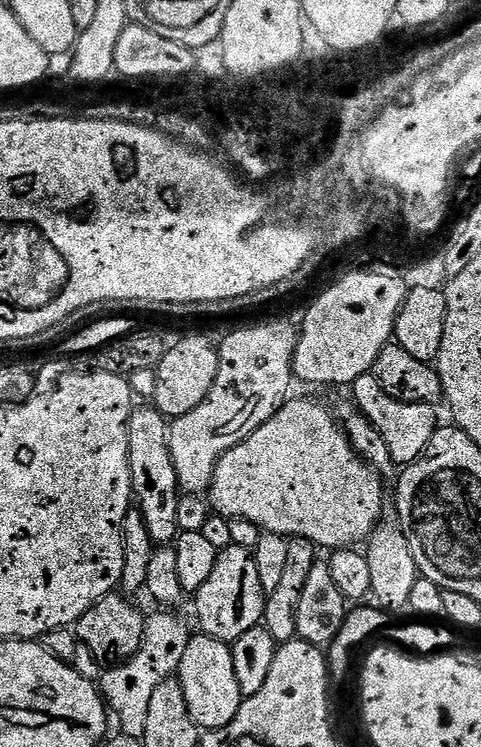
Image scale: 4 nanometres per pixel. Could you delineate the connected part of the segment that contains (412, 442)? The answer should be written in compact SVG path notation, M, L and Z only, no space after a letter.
M369 374L358 378L350 386L350 392L356 399L356 404L361 415L364 415L370 423L379 430L386 442L386 450L390 450L392 463L396 466L412 464L430 446L430 438L434 438L438 421L436 421L437 409L431 404L419 404L418 402L406 402L398 398L390 398L386 390L378 382L375 374Z

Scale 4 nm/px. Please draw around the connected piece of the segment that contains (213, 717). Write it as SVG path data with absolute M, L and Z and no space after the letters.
M196 634L191 637L186 654L182 657L178 673L183 693L186 694L186 704L196 727L201 730L225 728L238 714L245 696L238 686L238 677L234 674L234 658L231 647L225 641Z

